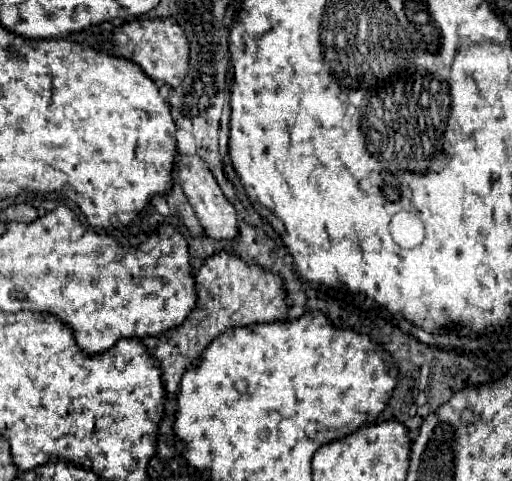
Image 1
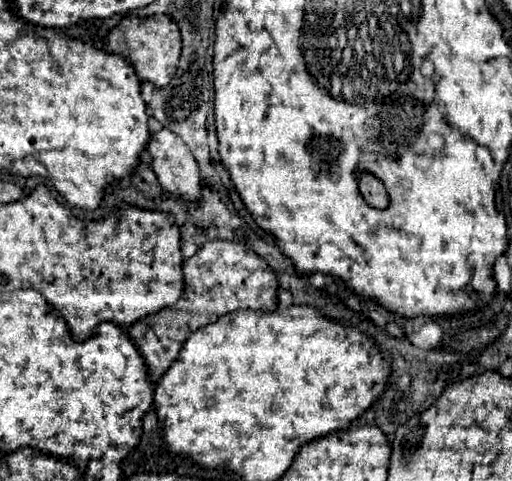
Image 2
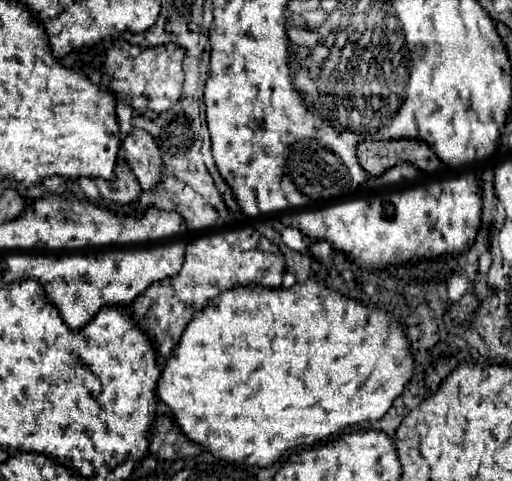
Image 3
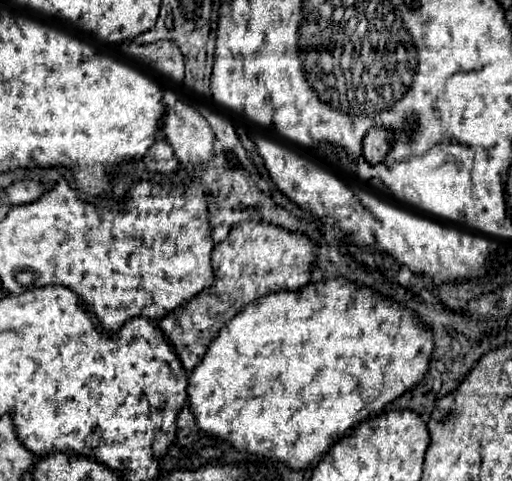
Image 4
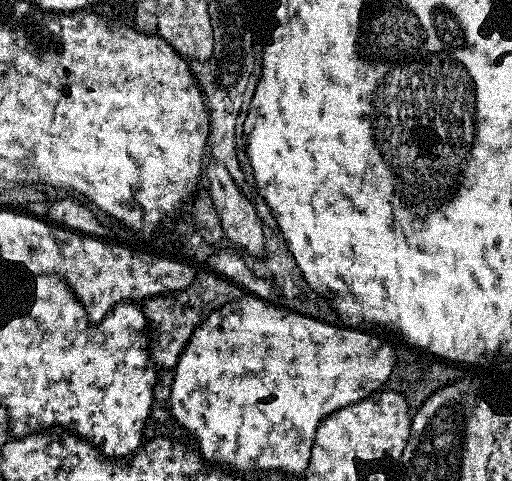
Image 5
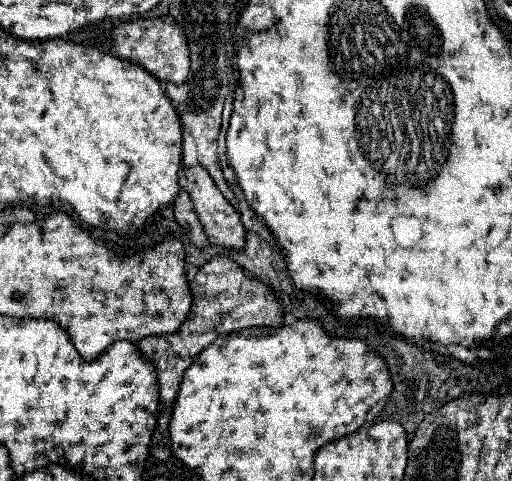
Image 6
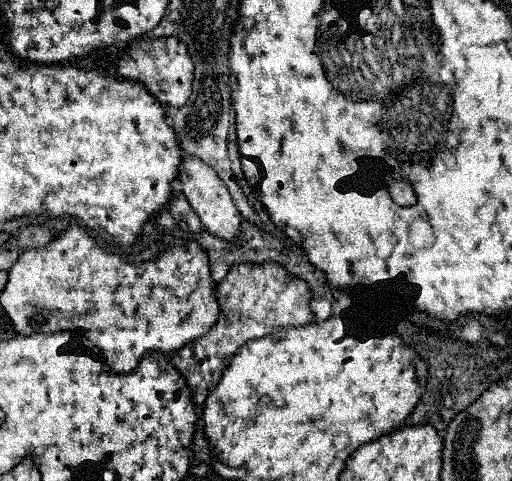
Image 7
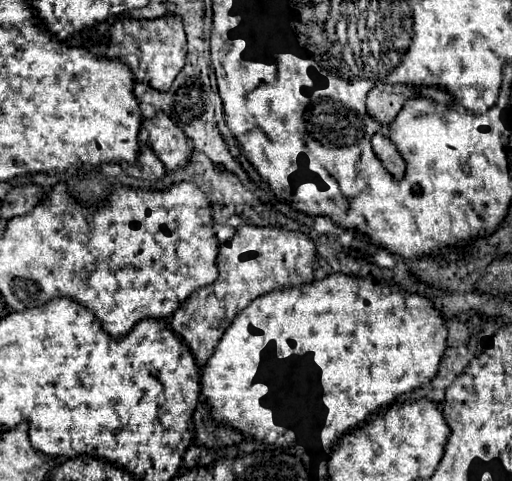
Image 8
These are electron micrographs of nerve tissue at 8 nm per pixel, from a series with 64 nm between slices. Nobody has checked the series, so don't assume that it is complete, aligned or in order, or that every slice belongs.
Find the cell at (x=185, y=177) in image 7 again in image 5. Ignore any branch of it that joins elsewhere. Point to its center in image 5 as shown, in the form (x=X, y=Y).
(x=237, y=217)

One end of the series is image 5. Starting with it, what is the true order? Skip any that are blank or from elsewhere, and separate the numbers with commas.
5, 6, 1, 7, 2, 4, 8, 3

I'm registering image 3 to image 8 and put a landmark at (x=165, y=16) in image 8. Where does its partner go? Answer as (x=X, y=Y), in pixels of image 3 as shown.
(x=162, y=44)

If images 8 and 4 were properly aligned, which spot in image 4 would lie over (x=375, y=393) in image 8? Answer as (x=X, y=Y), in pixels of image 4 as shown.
(x=366, y=402)

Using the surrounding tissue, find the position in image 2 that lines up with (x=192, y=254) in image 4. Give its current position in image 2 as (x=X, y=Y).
(x=168, y=261)

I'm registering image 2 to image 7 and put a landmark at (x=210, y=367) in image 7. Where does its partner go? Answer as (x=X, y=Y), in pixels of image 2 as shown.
(x=164, y=347)

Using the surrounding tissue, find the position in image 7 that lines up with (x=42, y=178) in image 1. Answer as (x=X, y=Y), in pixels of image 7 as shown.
(x=54, y=204)

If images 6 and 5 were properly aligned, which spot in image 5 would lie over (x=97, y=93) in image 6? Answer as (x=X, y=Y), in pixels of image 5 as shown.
(x=118, y=70)

